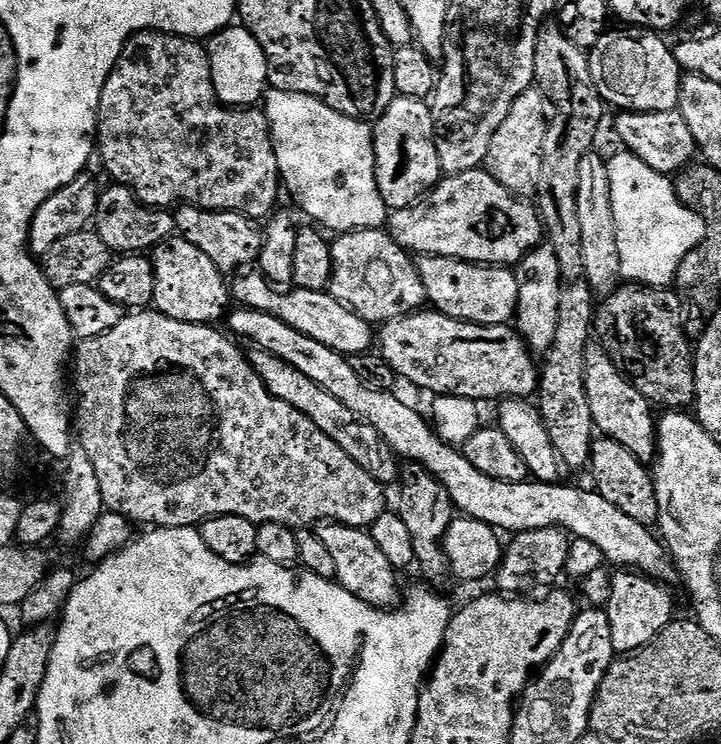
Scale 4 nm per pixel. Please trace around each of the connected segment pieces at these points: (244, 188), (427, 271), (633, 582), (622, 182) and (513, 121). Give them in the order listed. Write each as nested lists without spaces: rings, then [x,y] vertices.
[[[137,32],[136,35],[129,38],[124,44],[124,49],[120,51],[118,62],[113,66],[112,72],[106,78],[106,82],[102,86],[102,94],[100,95],[100,110],[96,117],[96,131],[94,133],[94,144],[98,149],[98,156],[100,152],[100,160],[104,163],[104,168],[113,177],[111,178],[115,183],[118,183],[123,188],[128,188],[133,193],[141,204],[147,208],[163,208],[165,210],[175,209],[182,204],[192,204],[195,208],[205,208],[210,212],[237,212],[243,216],[248,217],[249,220],[257,222],[263,221],[265,218],[271,217],[277,211],[276,199],[279,198],[280,192],[282,196],[282,181],[280,179],[280,167],[278,166],[278,158],[274,150],[274,142],[272,141],[272,132],[268,129],[268,118],[263,111],[257,110],[255,107],[249,106],[246,108],[234,108],[221,104],[220,99],[216,97],[214,90],[214,82],[212,81],[212,71],[210,70],[210,62],[208,61],[208,50],[203,43],[197,42],[192,38],[185,38],[182,36],[169,36],[166,32]]]
[[[421,255],[415,261],[427,303],[435,311],[468,324],[508,324],[518,306],[518,282],[508,266],[481,266],[449,256]]]
[[[620,570],[612,576],[612,593],[607,604],[606,611],[610,618],[610,638],[614,638],[614,650],[618,654],[631,654],[640,648],[645,648],[655,636],[671,624],[674,619],[672,604],[668,596],[659,588],[655,579],[641,574],[635,570]]]
[[[620,150],[617,156],[608,156],[606,160],[608,166],[608,181],[610,182],[610,202],[614,206],[614,226],[618,234],[618,254],[620,255],[620,274],[625,281],[633,280],[633,285],[647,286],[649,288],[667,289],[669,285],[676,279],[676,271],[682,262],[682,258],[686,258],[686,254],[690,254],[690,250],[694,250],[702,242],[704,237],[705,223],[703,215],[699,211],[691,212],[689,205],[685,201],[678,198],[675,183],[669,177],[663,176],[658,170],[650,170],[650,166],[646,166],[646,162],[642,162],[642,158],[638,158],[634,153],[627,150]]]
[[[531,87],[517,98],[514,106],[510,106],[506,122],[502,122],[494,138],[490,138],[490,150],[483,167],[496,179],[496,183],[517,198],[535,197],[540,172],[543,170],[543,142],[547,128],[544,99],[535,87]]]

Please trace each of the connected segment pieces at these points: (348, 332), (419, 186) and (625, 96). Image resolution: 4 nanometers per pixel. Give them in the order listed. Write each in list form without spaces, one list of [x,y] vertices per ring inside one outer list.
[[[248,270],[231,281],[230,296],[235,303],[236,300],[240,303],[237,305],[253,312],[270,314],[286,322],[286,326],[298,330],[298,334],[306,334],[306,338],[314,338],[314,342],[322,342],[322,346],[341,352],[345,358],[365,355],[371,349],[368,348],[371,344],[373,347],[373,325],[363,320],[358,314],[354,314],[342,302],[335,300],[331,291],[315,292],[297,287],[281,291],[279,287],[272,285],[259,270]]]
[[[397,96],[389,108],[375,121],[372,141],[376,155],[376,182],[380,196],[389,209],[413,207],[423,197],[420,196],[423,192],[431,193],[439,185],[442,173],[438,162],[436,141],[432,137],[433,132],[434,121],[431,107],[425,101],[410,100],[405,96]]]
[[[609,30],[587,53],[590,74],[594,86],[605,105],[613,104],[616,110],[625,112],[675,112],[680,107],[680,81],[682,69],[676,61],[676,53],[664,41],[663,35],[652,30]]]

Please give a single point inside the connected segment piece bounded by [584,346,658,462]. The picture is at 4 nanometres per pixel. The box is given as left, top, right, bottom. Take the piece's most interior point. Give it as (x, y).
(619, 413)

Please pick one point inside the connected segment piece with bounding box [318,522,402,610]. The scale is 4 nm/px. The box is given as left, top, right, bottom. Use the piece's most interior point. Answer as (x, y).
(359, 566)

